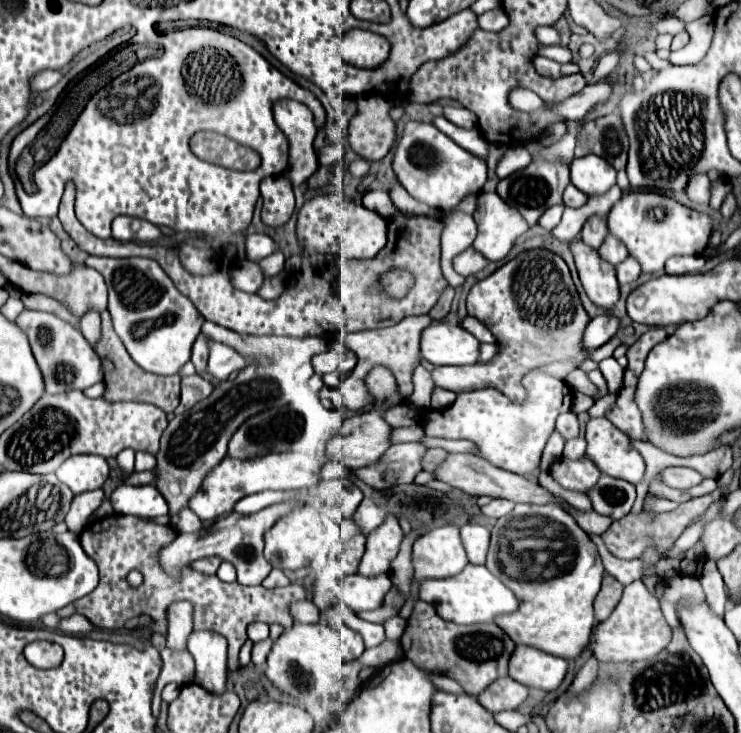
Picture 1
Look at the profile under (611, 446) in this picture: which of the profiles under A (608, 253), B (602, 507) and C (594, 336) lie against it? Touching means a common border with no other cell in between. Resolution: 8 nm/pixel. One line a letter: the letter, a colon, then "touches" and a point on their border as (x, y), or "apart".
A: apart
B: touches (619, 478)
C: apart

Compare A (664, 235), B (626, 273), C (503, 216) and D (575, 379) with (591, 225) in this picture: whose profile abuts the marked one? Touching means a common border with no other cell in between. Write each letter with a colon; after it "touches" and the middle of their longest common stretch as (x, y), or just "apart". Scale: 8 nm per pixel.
A: touches (607, 225)
B: apart
C: apart
D: apart

